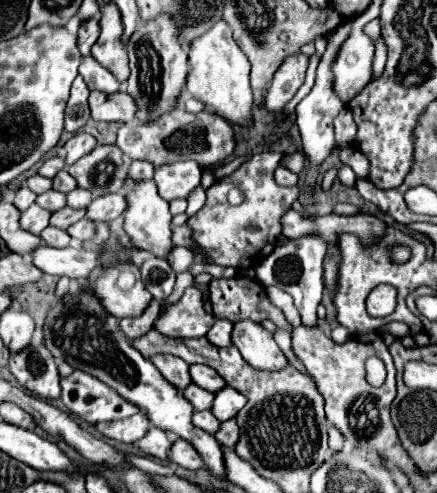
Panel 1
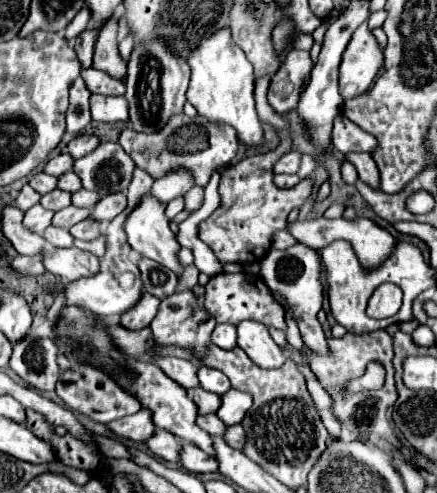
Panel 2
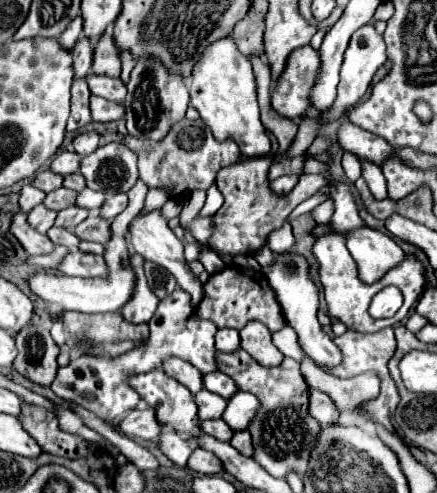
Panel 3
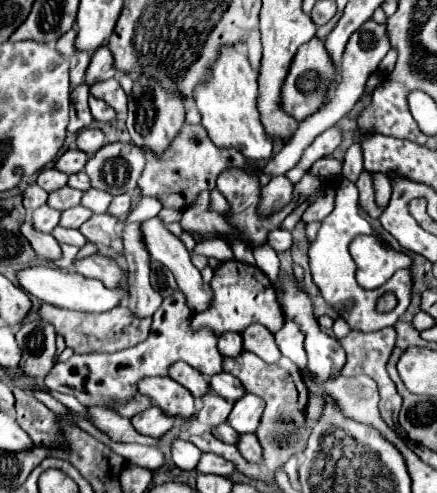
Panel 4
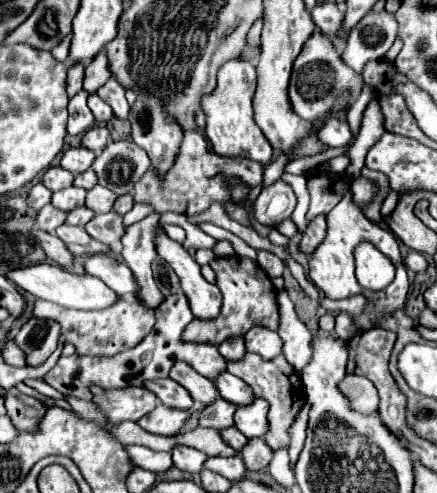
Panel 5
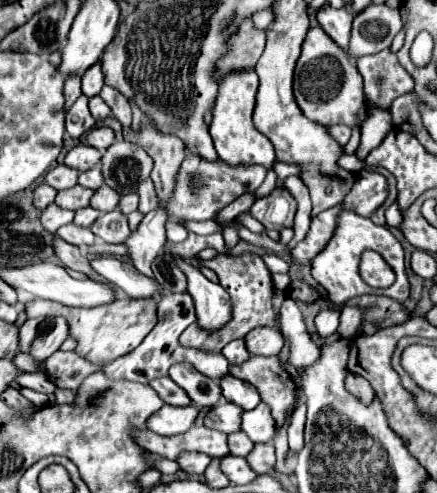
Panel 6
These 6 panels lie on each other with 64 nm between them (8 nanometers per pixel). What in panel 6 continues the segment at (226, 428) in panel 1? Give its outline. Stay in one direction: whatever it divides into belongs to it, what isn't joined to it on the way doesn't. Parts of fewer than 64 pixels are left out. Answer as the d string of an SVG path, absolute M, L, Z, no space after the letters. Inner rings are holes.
M254 444L252 456L248 456L246 460L256 474L268 474L274 470L274 464L276 464L274 446L272 444Z

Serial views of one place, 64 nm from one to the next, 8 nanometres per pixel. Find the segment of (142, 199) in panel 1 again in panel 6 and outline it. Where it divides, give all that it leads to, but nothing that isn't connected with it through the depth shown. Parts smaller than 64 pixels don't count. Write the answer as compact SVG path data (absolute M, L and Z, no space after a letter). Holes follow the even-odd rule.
M182 258L176 260L188 276L188 294L192 294L196 304L196 324L208 332L222 330L232 320L232 304L228 292L220 284L210 282L200 270L186 264Z

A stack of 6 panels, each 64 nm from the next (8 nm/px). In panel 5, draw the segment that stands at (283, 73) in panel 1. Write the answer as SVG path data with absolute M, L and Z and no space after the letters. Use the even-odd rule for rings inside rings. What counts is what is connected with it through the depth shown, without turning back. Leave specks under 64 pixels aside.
M316 30L304 44L300 56L294 62L294 70L292 70L292 78L290 78L290 100L292 106L296 110L296 114L304 120L318 120L318 118L326 118L328 112L332 110L332 106L342 98L348 96L348 106L342 112L334 112L330 114L336 120L346 120L346 112L348 108L358 100L360 92L362 92L362 76L356 74L350 66L344 64L338 48L332 44L330 38L326 38L320 30Z

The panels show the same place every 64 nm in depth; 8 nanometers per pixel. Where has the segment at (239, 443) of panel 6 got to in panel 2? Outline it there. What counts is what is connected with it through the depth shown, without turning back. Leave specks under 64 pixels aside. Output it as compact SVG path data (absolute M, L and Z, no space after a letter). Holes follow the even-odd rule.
M212 414L212 416L198 416L198 426L202 428L202 430L206 430L210 436L224 436L224 432L226 432L226 424L216 416L216 414Z

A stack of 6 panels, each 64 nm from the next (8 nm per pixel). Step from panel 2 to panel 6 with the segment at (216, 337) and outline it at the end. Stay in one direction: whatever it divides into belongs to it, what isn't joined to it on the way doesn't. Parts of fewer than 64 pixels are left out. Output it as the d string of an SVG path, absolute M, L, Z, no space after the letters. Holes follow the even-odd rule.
M234 340L234 342L226 344L224 350L222 350L222 354L226 356L226 360L228 360L230 366L244 364L244 362L250 358L250 354L248 354L248 350L246 350L246 346L244 346L244 340Z

